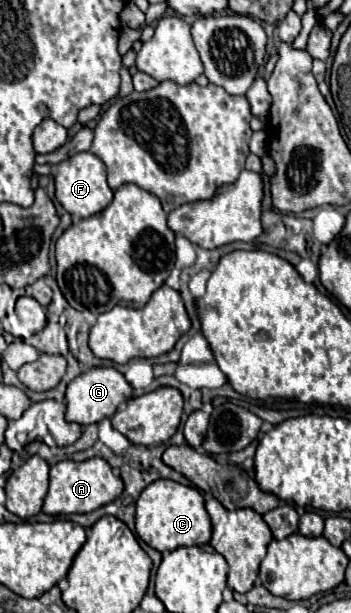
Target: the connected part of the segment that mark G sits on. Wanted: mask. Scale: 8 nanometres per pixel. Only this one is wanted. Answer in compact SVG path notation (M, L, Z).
M91 368L91 370L79 374L77 378L73 378L69 382L67 392L65 392L65 402L67 402L65 420L77 422L81 426L97 424L99 420L109 418L117 410L117 406L121 402L125 402L127 398L131 398L131 394L133 394L131 384L115 368Z

